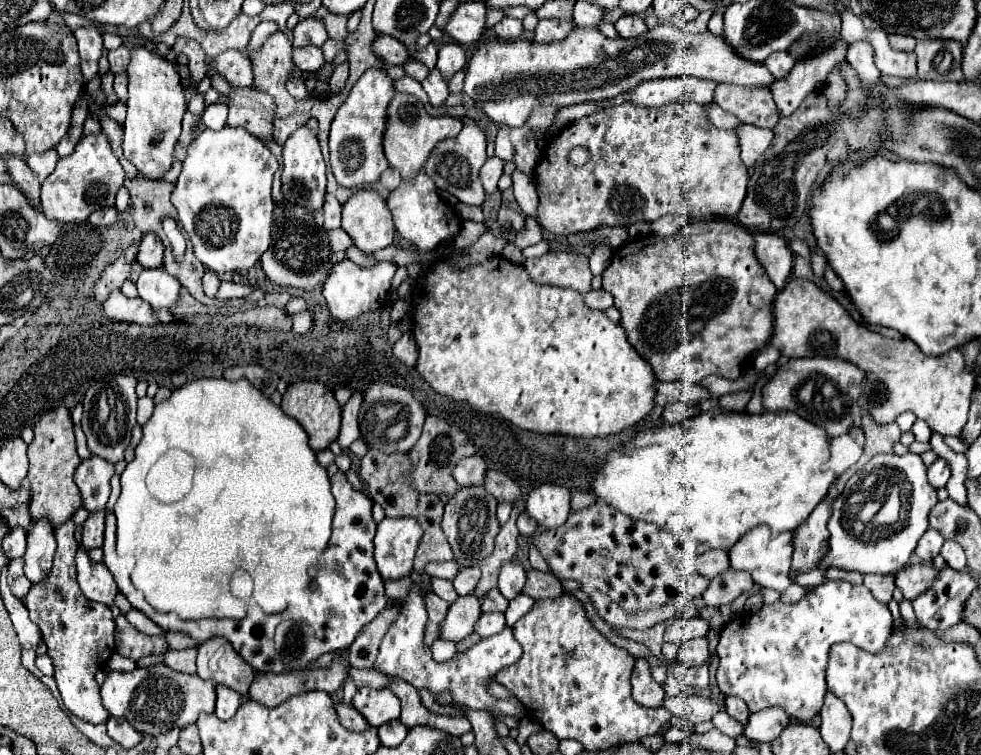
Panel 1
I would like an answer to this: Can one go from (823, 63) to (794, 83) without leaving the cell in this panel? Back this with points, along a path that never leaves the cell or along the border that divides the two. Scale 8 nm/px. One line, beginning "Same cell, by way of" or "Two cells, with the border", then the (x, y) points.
Same cell, by way of (808, 81)

